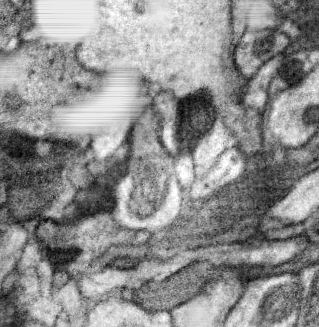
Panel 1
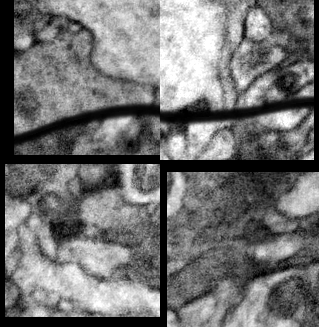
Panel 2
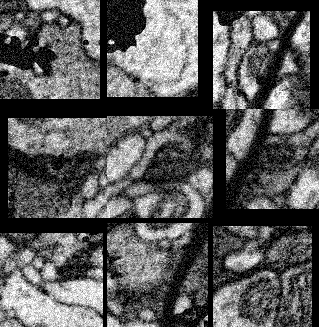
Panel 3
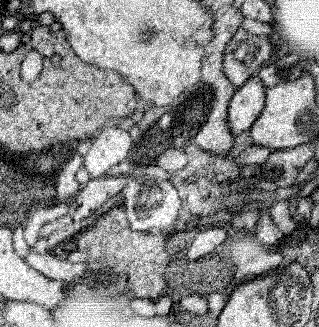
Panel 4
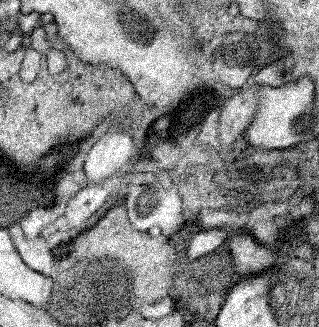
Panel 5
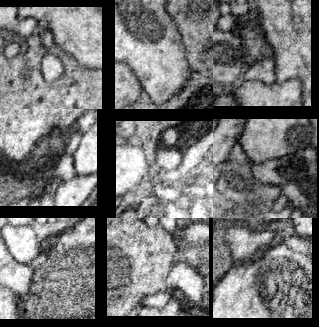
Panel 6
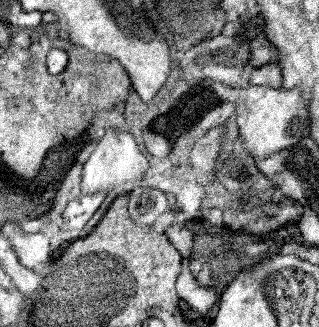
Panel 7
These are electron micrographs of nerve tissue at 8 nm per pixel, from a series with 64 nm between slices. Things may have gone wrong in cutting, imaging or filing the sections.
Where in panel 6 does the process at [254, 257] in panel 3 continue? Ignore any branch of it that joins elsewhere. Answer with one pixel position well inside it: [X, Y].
[244, 243]

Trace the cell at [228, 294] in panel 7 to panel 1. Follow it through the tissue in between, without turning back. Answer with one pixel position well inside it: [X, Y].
[271, 305]

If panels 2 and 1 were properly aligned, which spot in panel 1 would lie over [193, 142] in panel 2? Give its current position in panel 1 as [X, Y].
[200, 162]

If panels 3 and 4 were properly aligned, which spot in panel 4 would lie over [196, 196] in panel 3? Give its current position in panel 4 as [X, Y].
[173, 180]

